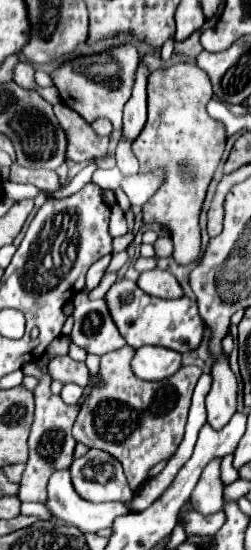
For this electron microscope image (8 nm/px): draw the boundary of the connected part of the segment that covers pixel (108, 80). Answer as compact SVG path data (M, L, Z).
M126 44L110 52L98 54L98 56L68 60L52 74L52 80L56 88L60 90L64 104L74 108L82 118L92 122L102 116L112 122L114 126L112 138L114 138L114 148L116 148L120 140L120 130L122 130L122 108L128 102L128 96L132 94L132 82L136 80L138 64L140 64L140 56L136 48L132 44Z

